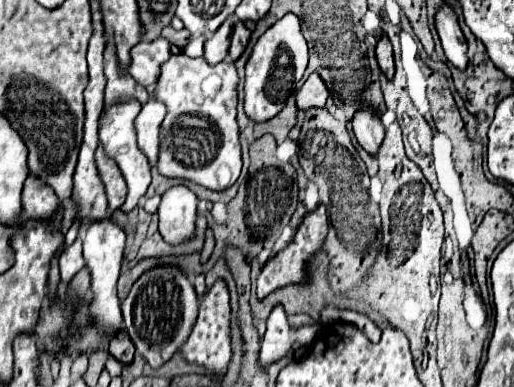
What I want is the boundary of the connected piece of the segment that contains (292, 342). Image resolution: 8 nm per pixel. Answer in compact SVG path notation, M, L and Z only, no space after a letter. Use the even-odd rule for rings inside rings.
M275 307L267 319L267 333L261 341L259 367L267 369L269 365L281 361L287 355L295 355L299 349L309 347L319 331L319 325L291 327L287 323L283 307Z

